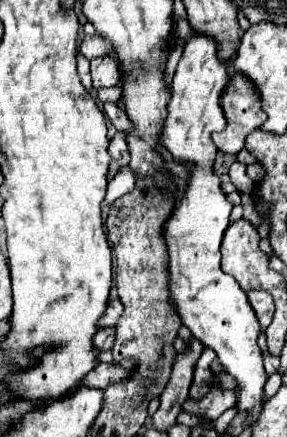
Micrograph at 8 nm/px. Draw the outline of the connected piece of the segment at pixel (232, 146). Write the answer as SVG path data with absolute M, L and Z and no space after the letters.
M234 74L222 90L222 112L228 122L226 130L212 134L212 140L220 152L238 154L244 148L246 136L266 120L262 104L254 98L254 88L242 74Z

